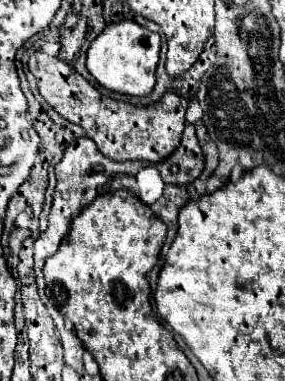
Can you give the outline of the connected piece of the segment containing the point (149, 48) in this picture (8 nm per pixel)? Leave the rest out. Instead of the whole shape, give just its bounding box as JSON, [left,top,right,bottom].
[88,20,160,96]

